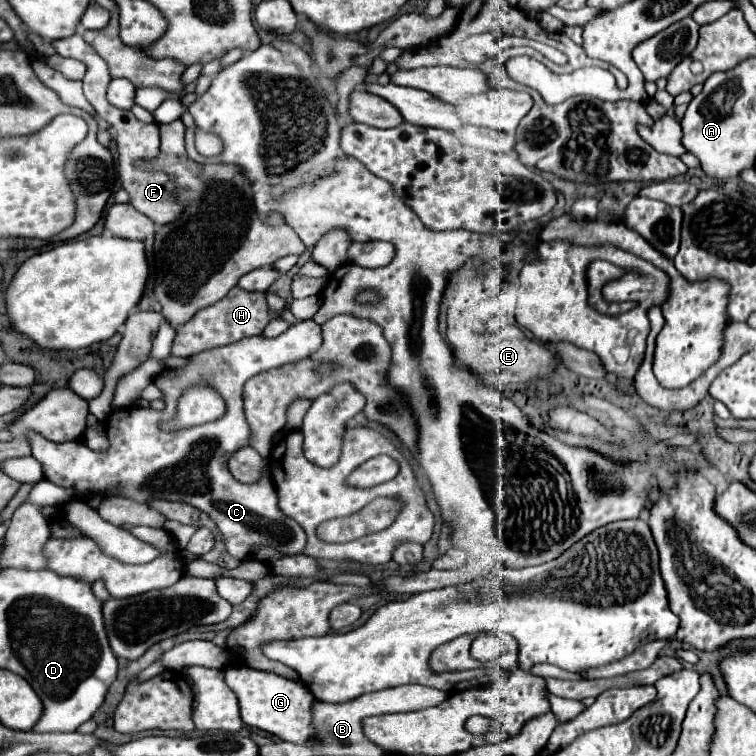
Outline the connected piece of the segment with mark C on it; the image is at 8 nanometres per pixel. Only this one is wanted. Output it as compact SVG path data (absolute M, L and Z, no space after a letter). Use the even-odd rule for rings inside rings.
M303 320L271 340L263 336L253 336L223 348L201 352L197 356L191 356L191 364L183 366L181 370L161 374L155 380L155 384L165 392L163 412L151 408L119 410L121 428L117 424L117 412L111 414L111 424L107 426L107 438L111 442L111 448L107 452L93 452L81 440L55 444L31 432L29 440L33 456L43 464L43 476L47 480L59 486L85 492L87 496L103 494L111 486L121 484L123 496L133 498L137 502L165 498L193 504L195 508L207 512L215 520L219 532L225 536L227 550L237 560L249 558L251 550L259 544L271 546L283 554L301 554L305 550L307 536L295 520L281 512L271 476L263 472L257 484L241 484L229 474L227 456L231 456L239 448L249 446L251 440L251 430L243 414L243 384L251 376L261 374L269 368L279 368L287 362L297 362L303 356L313 354L319 346L321 326L313 320ZM197 384L207 384L221 392L225 400L225 414L219 420L205 422L193 428L163 432L159 424L175 418L179 396ZM125 428L127 440L121 440L121 432Z

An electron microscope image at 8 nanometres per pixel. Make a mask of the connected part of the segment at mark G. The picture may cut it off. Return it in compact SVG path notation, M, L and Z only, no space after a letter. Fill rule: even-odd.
M245 666L227 668L227 684L239 698L241 718L247 726L261 728L285 742L293 744L309 744L313 740L313 724L311 724L311 692L301 692L299 682L281 678L271 672L261 672ZM307 694L307 698L303 696Z

